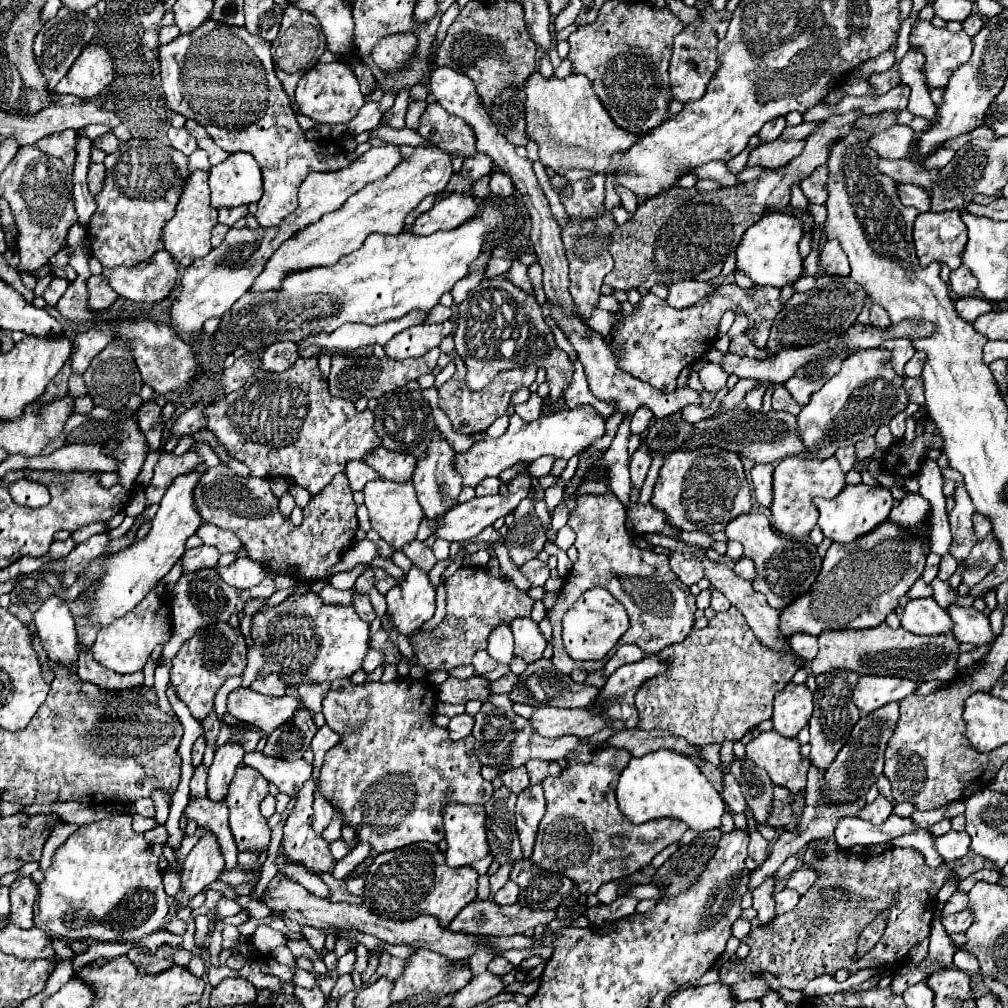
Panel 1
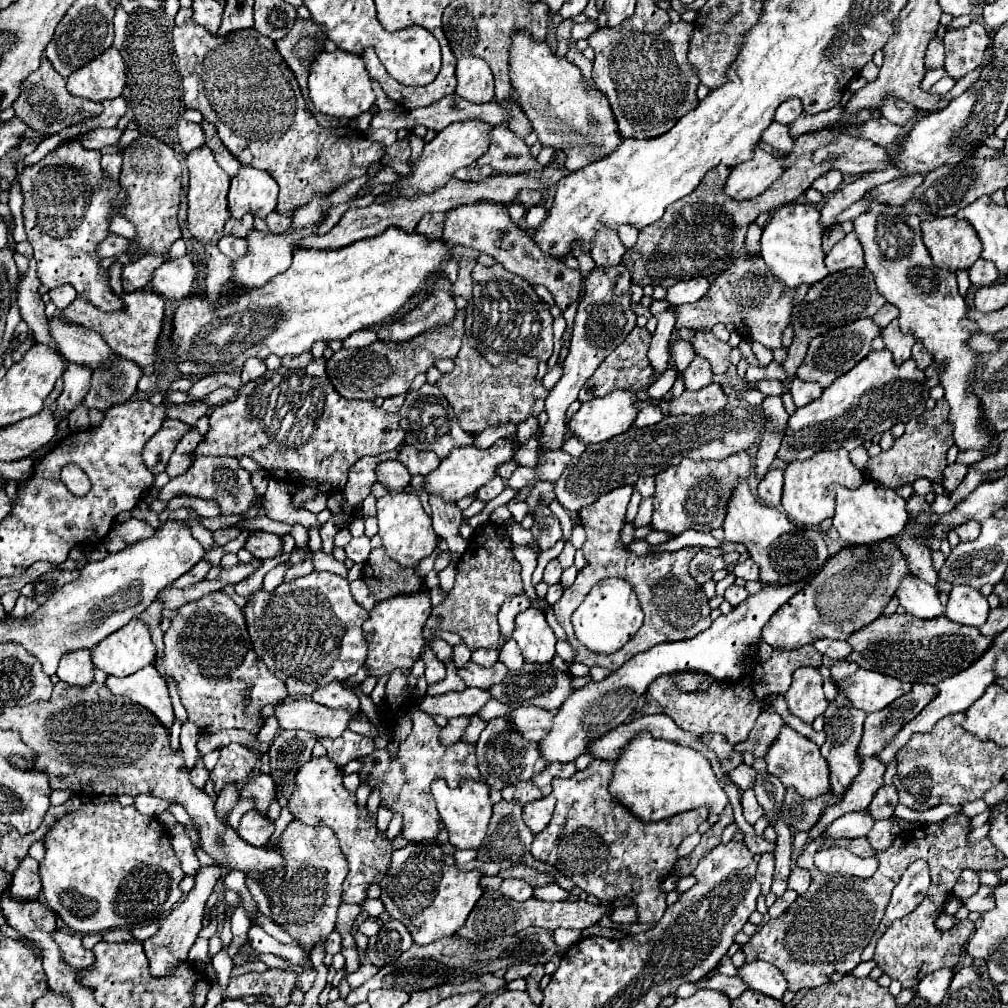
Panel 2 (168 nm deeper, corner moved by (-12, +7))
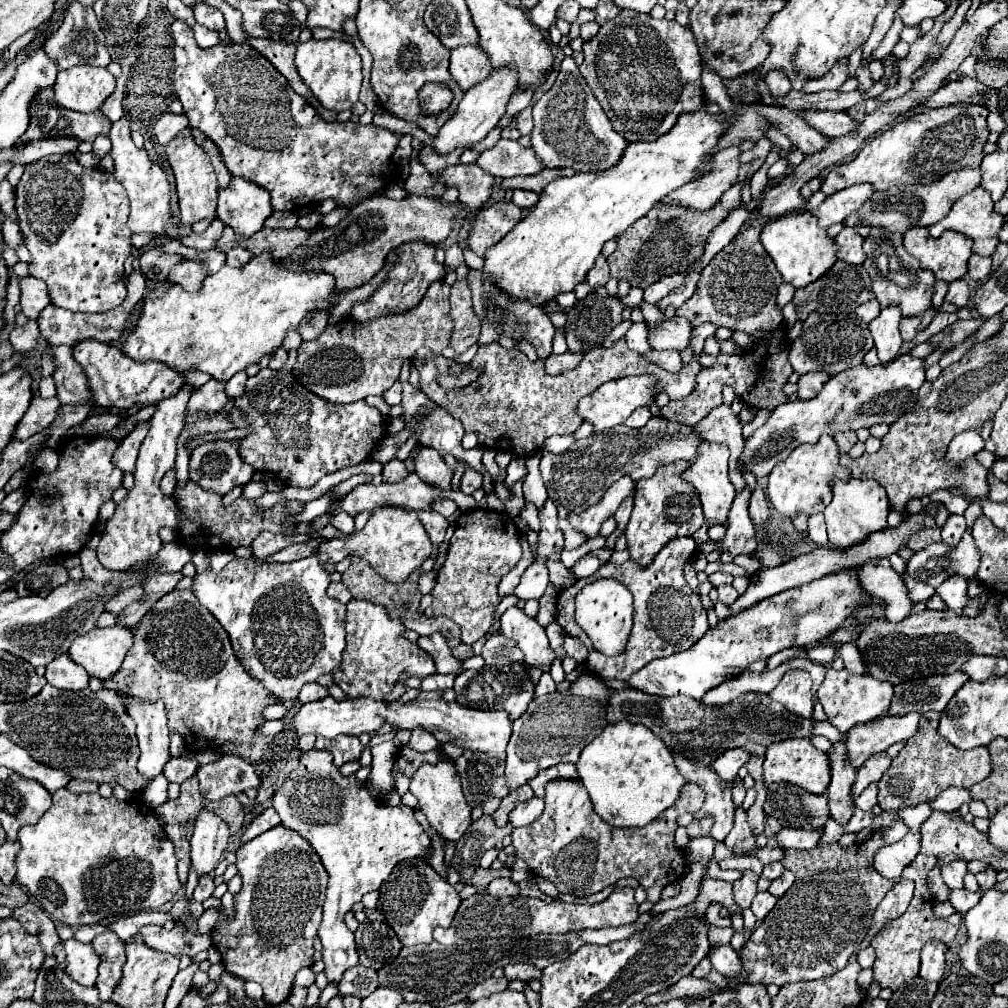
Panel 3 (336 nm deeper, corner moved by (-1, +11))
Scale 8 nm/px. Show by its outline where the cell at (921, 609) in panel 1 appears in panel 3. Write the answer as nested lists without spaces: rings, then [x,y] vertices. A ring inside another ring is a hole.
[[[868,561],[858,569],[860,583],[870,597],[878,597],[886,603],[886,619],[888,621],[902,621],[912,613],[914,601],[910,599],[908,587],[898,575],[890,561]]]

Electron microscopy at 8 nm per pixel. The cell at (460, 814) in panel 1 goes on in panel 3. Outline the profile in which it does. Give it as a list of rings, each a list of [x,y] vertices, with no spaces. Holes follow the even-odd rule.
[[[438,761],[436,765],[422,765],[410,779],[410,793],[418,799],[420,809],[426,813],[430,825],[446,839],[458,841],[472,823],[472,805],[466,801],[460,777],[452,761]]]

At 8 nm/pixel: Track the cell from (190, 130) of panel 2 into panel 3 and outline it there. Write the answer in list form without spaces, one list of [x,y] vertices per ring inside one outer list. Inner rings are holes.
[[[164,113],[160,117],[160,121],[156,123],[154,127],[154,133],[156,133],[156,139],[160,145],[166,145],[168,141],[172,141],[182,129],[190,127],[188,123],[188,117],[186,115],[174,115],[174,113]]]

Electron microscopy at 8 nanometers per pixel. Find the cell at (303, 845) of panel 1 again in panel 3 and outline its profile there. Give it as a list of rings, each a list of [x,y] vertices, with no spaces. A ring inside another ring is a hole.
[[[276,825],[252,841],[244,843],[236,851],[236,867],[242,877],[242,891],[234,899],[236,915],[226,919],[220,909],[220,921],[212,933],[214,945],[222,953],[222,961],[228,973],[240,977],[242,981],[256,981],[264,989],[264,1001],[268,1005],[278,1005],[288,999],[292,991],[294,973],[300,967],[310,967],[314,963],[314,941],[318,939],[318,927],[322,923],[322,903],[326,895],[328,873],[318,857],[318,853],[300,837],[300,833]]]

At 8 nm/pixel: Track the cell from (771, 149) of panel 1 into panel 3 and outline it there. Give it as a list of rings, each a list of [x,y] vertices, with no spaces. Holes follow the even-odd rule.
[[[728,147],[716,153],[714,169],[696,179],[690,181],[688,185],[682,185],[676,189],[676,193],[670,193],[664,203],[674,203],[674,205],[684,205],[696,211],[706,211],[712,205],[720,201],[720,197],[736,183],[738,179],[738,169],[740,169],[740,147]]]

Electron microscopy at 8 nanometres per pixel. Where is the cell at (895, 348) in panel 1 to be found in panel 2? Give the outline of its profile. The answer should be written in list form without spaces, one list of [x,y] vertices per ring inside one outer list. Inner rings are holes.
[[[897,319],[891,321],[891,325],[887,325],[881,331],[881,337],[885,341],[885,347],[893,353],[893,359],[897,365],[905,363],[911,357],[911,347],[915,343],[915,335],[913,333],[901,333]]]

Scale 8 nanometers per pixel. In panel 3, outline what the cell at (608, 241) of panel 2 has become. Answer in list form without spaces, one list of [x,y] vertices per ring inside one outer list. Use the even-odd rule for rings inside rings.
[[[600,255],[600,257],[596,259],[596,265],[588,271],[588,285],[590,285],[592,289],[606,285],[606,281],[608,281],[608,273],[610,273],[610,269],[608,269],[606,257]]]

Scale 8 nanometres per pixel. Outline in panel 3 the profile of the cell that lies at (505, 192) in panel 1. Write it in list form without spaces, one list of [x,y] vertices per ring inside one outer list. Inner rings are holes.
[[[516,189],[514,197],[512,197],[512,203],[518,205],[518,207],[524,207],[524,209],[530,209],[532,205],[536,205],[536,201],[538,201],[538,195],[532,193],[532,191],[520,191],[520,189]]]

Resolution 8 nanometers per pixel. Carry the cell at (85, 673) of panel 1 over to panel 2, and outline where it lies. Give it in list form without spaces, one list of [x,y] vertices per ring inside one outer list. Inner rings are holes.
[[[147,665],[139,671],[135,671],[127,679],[107,677],[105,685],[109,687],[109,691],[113,695],[125,695],[131,701],[143,705],[147,711],[151,711],[157,717],[157,721],[167,731],[175,723],[175,713],[173,713],[173,705],[171,705],[171,699],[169,699],[167,685],[159,677],[159,673],[153,665]]]

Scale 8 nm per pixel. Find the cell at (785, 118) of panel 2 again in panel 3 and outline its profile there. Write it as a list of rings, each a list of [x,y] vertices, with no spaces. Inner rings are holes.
[[[768,73],[768,81],[766,81],[770,95],[772,97],[784,97],[792,87],[788,77],[784,77],[784,73]]]

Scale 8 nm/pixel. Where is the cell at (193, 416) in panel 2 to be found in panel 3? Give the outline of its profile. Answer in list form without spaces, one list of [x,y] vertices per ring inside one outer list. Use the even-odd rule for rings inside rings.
[[[210,379],[206,385],[196,387],[194,395],[190,397],[190,401],[188,401],[188,423],[192,425],[194,421],[200,421],[206,415],[224,409],[226,403],[228,403],[228,397],[224,391],[224,383]]]

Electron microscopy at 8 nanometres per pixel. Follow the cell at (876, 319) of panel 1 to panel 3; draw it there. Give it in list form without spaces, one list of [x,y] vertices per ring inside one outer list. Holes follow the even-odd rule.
[[[872,299],[872,301],[864,303],[864,305],[860,305],[860,307],[856,309],[856,315],[858,315],[858,319],[862,319],[862,321],[870,323],[872,319],[876,319],[876,317],[878,317],[880,309],[882,309],[882,307],[880,307],[880,303],[878,303],[876,299]]]

